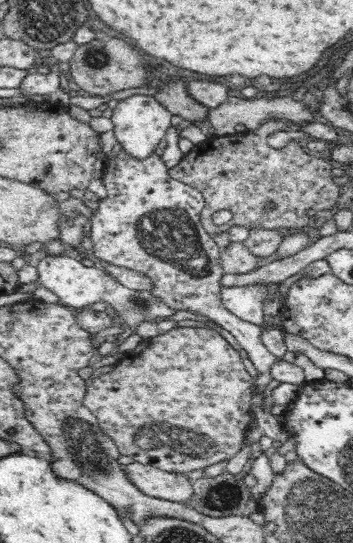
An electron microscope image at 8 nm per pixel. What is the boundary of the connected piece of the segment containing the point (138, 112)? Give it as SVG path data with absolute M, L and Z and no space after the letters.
M134 94L118 101L112 109L111 120L117 141L123 149L135 158L144 159L154 152L156 145L164 139L164 135L172 123L171 117L172 113L154 96Z

